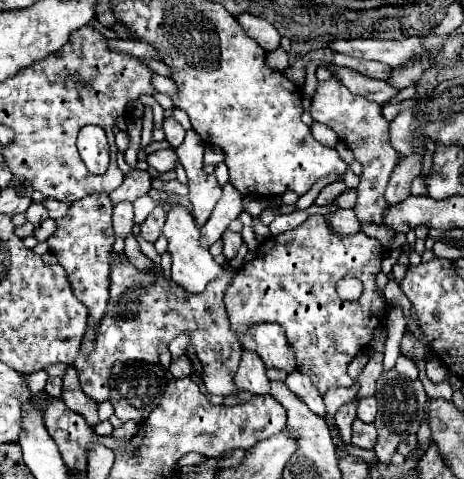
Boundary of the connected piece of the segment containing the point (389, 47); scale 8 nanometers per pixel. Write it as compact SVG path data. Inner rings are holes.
M407 37L401 41L385 41L385 39L335 39L329 43L329 49L335 53L351 55L357 59L367 59L367 61L379 61L389 67L399 67L405 65L411 55L421 53L421 39L419 37Z

